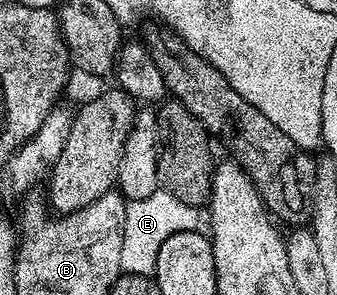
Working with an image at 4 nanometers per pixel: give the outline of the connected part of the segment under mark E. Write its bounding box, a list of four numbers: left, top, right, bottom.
[120,190,200,276]

